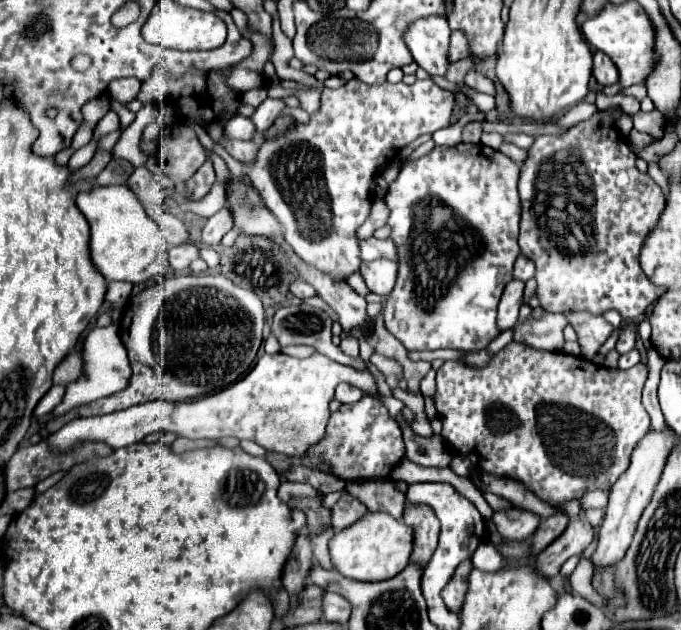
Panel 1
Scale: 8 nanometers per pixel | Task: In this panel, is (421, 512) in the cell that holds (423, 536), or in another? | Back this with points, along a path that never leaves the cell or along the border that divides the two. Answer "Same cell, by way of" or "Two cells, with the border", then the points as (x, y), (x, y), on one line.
Same cell, by way of (425, 523)

